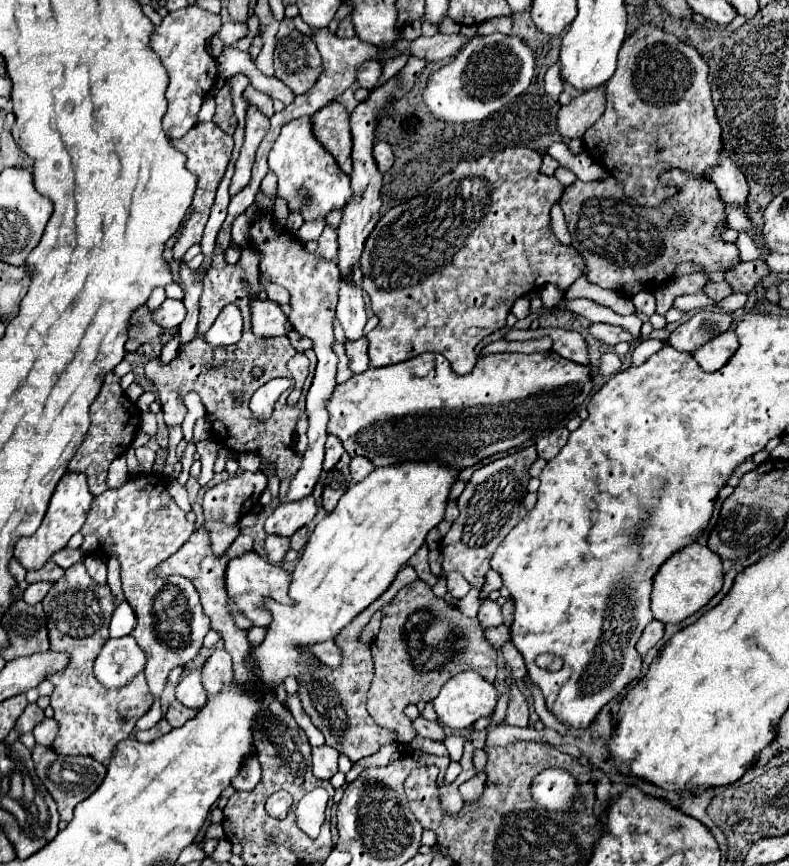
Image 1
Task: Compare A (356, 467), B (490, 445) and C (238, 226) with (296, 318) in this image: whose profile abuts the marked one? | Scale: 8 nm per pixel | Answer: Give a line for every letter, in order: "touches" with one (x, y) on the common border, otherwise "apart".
A: apart
B: touches (328, 410)
C: touches (249, 233)

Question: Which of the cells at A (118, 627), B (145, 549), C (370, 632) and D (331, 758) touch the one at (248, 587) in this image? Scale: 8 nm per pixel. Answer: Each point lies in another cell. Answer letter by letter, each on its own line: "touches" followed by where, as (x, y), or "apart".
A: apart
B: apart
C: apart
D: apart

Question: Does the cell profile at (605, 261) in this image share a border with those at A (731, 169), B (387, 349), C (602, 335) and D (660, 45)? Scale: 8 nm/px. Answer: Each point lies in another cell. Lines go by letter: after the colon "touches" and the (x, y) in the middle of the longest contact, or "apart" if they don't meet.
A: touches (717, 189)
B: touches (579, 254)
C: apart
D: touches (635, 201)

